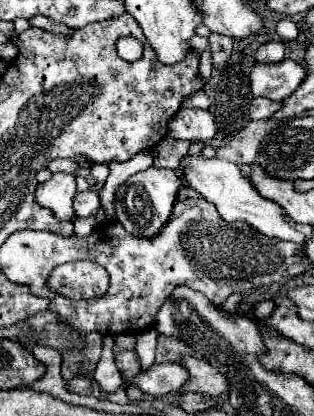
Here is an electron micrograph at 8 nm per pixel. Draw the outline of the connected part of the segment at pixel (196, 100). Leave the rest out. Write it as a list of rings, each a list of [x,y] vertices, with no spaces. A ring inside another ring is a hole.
[[[195,91],[189,97],[185,97],[183,107],[199,107],[199,109],[207,109],[211,105],[211,99],[207,97],[205,91]]]

